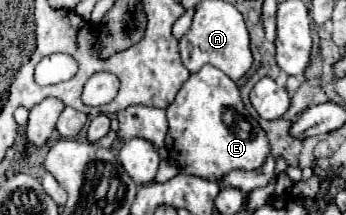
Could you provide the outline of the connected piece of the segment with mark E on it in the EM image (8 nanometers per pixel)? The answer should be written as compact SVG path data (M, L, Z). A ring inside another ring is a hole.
M204 65L198 73L192 73L182 85L176 99L168 107L168 125L168 159L172 159L182 173L208 181L216 181L232 169L258 169L270 151L268 137L248 115L236 83L212 65ZM224 111L232 111L232 125L224 123Z

